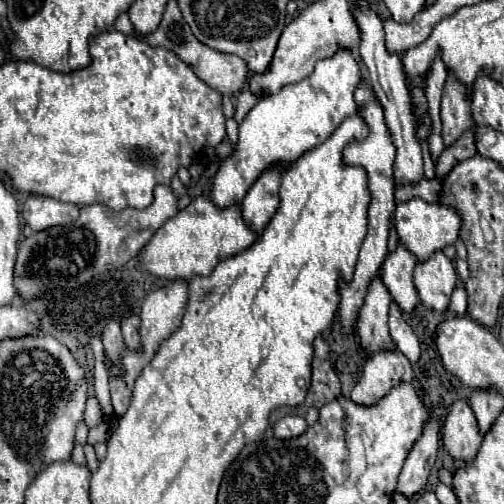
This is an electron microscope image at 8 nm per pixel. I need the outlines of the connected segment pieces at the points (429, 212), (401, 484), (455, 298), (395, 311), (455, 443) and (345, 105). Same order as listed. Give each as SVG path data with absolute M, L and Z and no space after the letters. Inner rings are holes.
M412 198L396 206L394 226L398 232L400 244L408 248L408 252L412 252L418 262L424 262L436 250L442 250L444 246L456 242L458 230L460 230L460 216L454 208L448 208L442 204L428 204L422 198Z
M430 408L430 410L434 414L426 424L424 434L416 440L412 452L408 454L404 468L400 472L400 478L398 478L396 492L406 496L408 500L412 496L424 492L424 488L428 484L430 470L434 466L434 460L436 460L436 452L438 452L438 432L440 432L438 422L442 420L442 414L446 410L444 408Z
M458 284L452 292L452 302L450 302L450 312L454 312L456 316L466 316L466 290L462 284Z
M392 302L390 304L390 318L388 318L388 326L390 326L390 336L394 340L394 344L398 346L398 350L410 360L416 362L420 358L420 344L418 338L414 336L412 328L408 328L408 323L403 319L400 308Z
M456 400L448 408L442 428L442 444L454 460L468 462L476 456L482 444L482 434L478 430L474 412L464 400Z
M338 50L332 58L320 60L314 68L314 72L296 82L296 84L288 84L284 86L280 92L276 94L268 94L264 96L244 118L244 122L240 124L240 138L238 144L232 152L232 156L228 160L224 160L214 176L212 182L212 202L220 208L230 206L234 202L240 202L248 188L254 184L254 180L266 170L270 168L274 162L294 162L298 160L304 152L312 150L314 146L322 144L328 136L332 136L332 132L346 120L346 116L354 116L356 114L356 104L354 104L354 88L362 78L362 68L356 62L356 56L350 50Z

